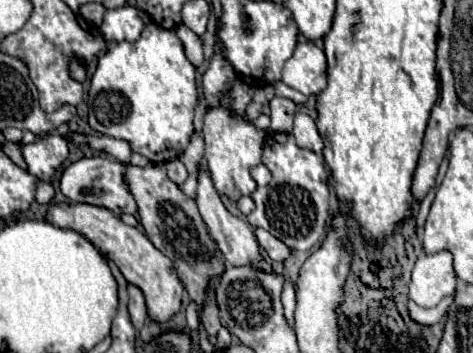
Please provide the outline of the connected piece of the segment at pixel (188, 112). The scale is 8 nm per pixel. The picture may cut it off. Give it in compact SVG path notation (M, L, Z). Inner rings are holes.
M148 24L136 42L118 42L98 58L88 90L88 122L98 134L126 140L132 152L160 164L190 144L196 100L196 68L186 58L182 40L174 30Z

